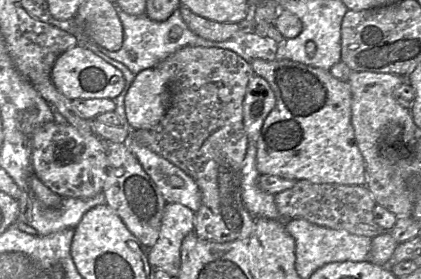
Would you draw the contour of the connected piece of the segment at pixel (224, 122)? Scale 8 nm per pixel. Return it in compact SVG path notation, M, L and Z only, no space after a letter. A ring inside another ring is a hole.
M186 46L155 68L169 86L169 107L156 127L134 130L133 140L167 159L195 180L201 192L201 205L195 213L194 232L198 238L225 243L249 237L255 229L255 217L242 201L241 169L248 148L243 123L243 101L248 83L255 75L250 63L230 50Z

